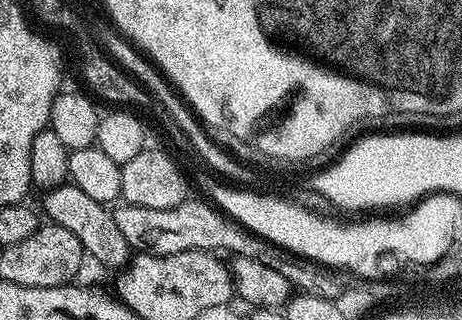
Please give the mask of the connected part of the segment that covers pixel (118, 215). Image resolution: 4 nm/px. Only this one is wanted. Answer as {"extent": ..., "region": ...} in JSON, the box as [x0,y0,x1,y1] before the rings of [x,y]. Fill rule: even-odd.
{"extent":[112,197,342,300],"region":[[[188,197],[177,207],[170,209],[146,209],[142,205],[121,202],[112,211],[112,215],[119,232],[125,237],[131,250],[141,255],[173,255],[187,251],[213,253],[229,251],[229,256],[250,257],[254,261],[262,261],[262,265],[270,265],[270,269],[278,269],[278,273],[282,273],[282,277],[286,277],[288,284],[297,292],[331,300],[335,300],[339,295],[342,284],[336,276],[339,274],[333,268],[316,263],[312,259],[305,259],[302,255],[287,251],[285,247],[276,246],[269,239],[263,239],[260,235],[249,231],[237,219],[231,219],[229,215],[225,215],[219,207],[201,199]]]}

